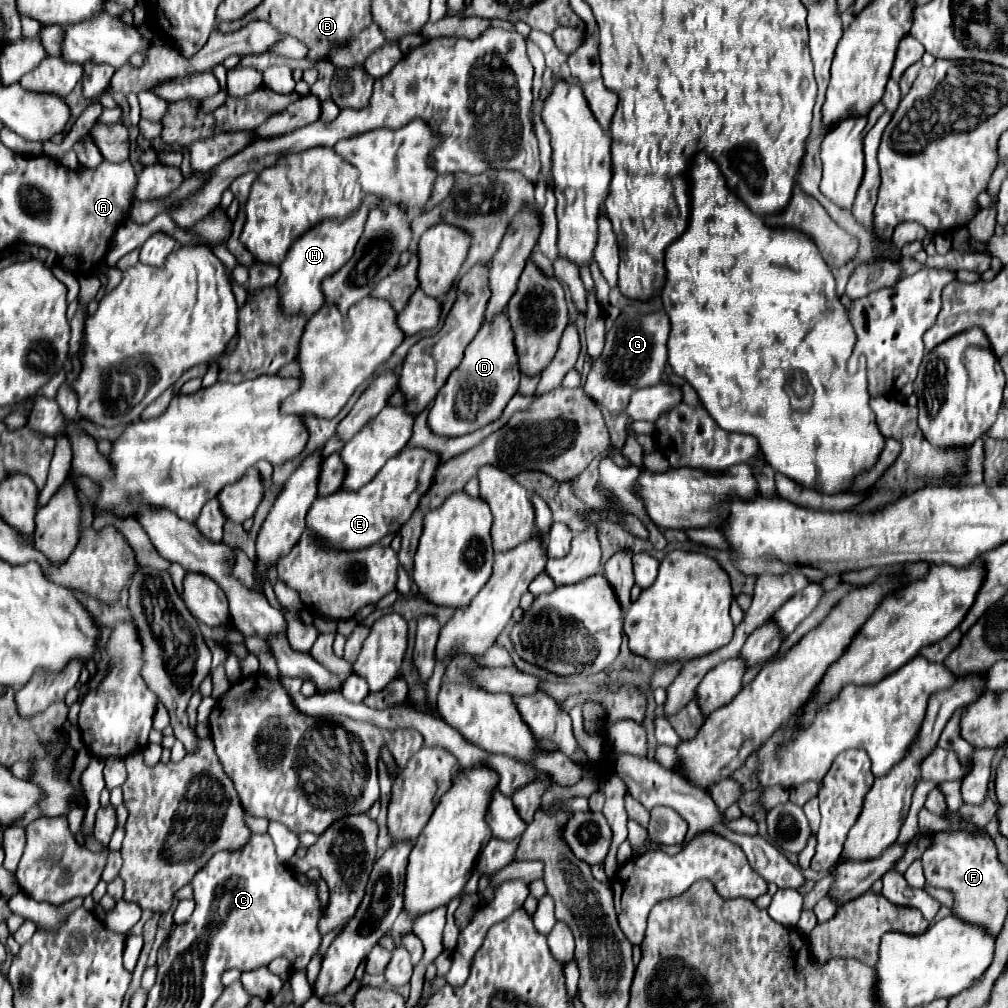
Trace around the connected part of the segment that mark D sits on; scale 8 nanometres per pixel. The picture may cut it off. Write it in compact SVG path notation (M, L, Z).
M506 314L484 322L476 338L466 348L462 364L450 374L448 382L438 392L428 412L428 426L434 434L454 438L484 428L488 422L500 418L508 400L518 392L520 370L512 342L512 328Z

